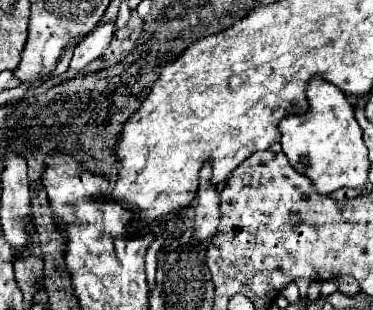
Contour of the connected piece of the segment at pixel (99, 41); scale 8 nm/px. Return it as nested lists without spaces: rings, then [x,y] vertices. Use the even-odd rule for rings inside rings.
[[[115,22],[97,26],[91,34],[87,34],[83,38],[83,42],[79,42],[79,46],[75,48],[75,54],[71,58],[71,64],[69,64],[71,70],[83,70],[89,62],[97,60],[105,52],[105,48],[109,46],[111,36],[113,36],[113,24]]]

